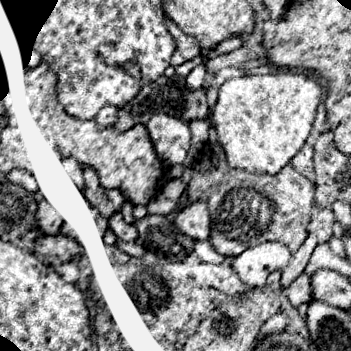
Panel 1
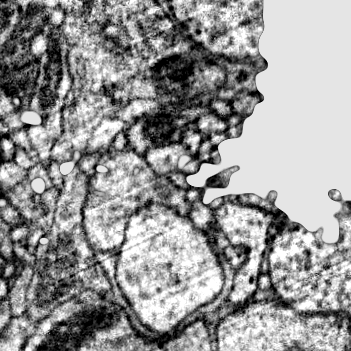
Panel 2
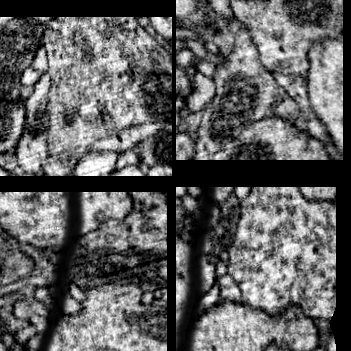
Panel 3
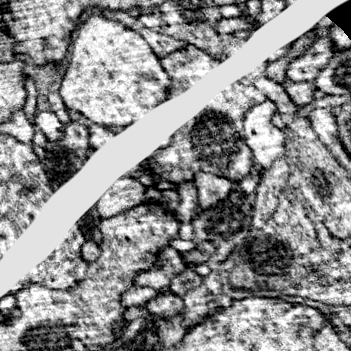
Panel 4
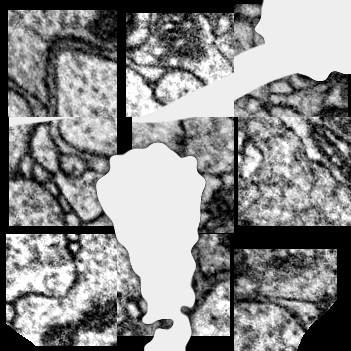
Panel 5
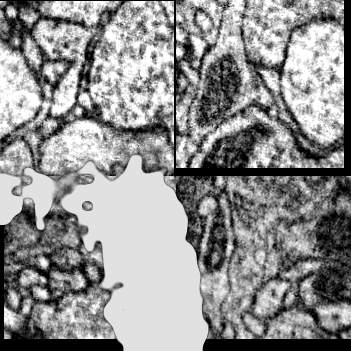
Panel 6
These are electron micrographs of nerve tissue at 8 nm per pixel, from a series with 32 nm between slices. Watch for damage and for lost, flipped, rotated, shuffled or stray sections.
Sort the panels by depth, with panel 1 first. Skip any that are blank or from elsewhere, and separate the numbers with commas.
1, 4, 3, 6, 2, 5

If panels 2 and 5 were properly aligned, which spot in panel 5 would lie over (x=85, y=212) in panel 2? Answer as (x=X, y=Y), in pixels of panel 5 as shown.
(x=200, y=79)

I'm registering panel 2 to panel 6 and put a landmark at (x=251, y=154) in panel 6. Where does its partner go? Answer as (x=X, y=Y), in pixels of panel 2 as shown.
(x=84, y=342)

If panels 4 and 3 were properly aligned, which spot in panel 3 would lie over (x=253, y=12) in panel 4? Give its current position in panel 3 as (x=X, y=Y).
(x=187, y=55)

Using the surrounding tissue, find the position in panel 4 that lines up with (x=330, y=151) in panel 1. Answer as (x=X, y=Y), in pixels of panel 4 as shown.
(x=156, y=11)

